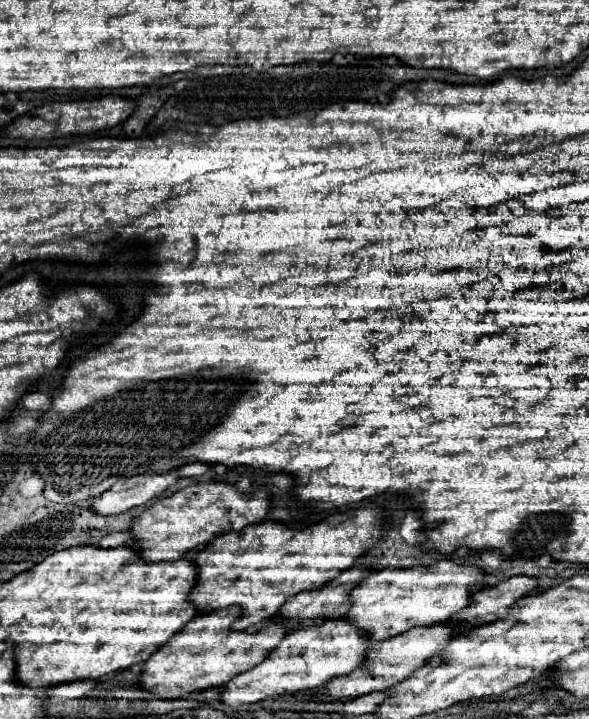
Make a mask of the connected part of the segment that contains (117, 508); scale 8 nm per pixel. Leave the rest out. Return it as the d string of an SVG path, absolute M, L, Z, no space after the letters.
M178 468L164 474L144 474L144 476L126 476L120 478L110 490L98 496L92 502L92 510L98 514L120 514L134 506L146 506L152 498L158 498L180 480Z

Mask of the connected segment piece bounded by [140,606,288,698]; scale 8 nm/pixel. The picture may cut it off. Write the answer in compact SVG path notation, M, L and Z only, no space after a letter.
M222 608L220 612L198 614L192 622L188 622L164 648L152 654L144 666L140 684L154 692L156 698L182 698L192 690L214 688L226 684L236 672L246 672L254 668L280 644L280 640L288 634L284 622L276 622L268 628L260 628L256 632L236 632L230 628L240 618L238 608Z

